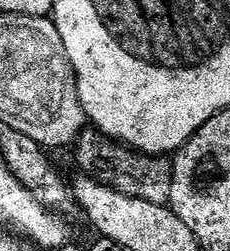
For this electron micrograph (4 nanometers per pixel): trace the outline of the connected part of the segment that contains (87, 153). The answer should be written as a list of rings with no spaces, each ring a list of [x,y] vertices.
[[[94,126],[84,127],[73,145],[75,164],[82,175],[125,194],[129,198],[141,198],[141,202],[153,202],[164,206],[171,203],[173,190],[173,164],[167,156],[149,156],[137,152],[126,144],[104,136]]]

